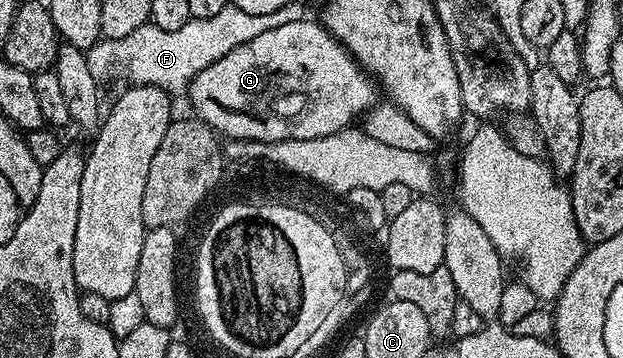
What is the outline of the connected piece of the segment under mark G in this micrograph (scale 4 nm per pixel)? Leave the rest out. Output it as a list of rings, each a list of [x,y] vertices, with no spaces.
[[[307,18],[296,22],[284,22],[284,26],[276,26],[276,30],[264,30],[264,34],[252,38],[252,42],[244,42],[244,46],[236,46],[236,50],[232,50],[232,54],[224,54],[224,58],[220,58],[212,66],[200,70],[200,74],[196,74],[196,78],[190,81],[188,97],[190,96],[190,104],[194,107],[193,115],[197,119],[203,120],[209,128],[213,128],[215,133],[231,140],[276,141],[324,138],[328,134],[336,134],[344,128],[351,127],[357,116],[357,120],[365,117],[375,107],[374,88],[376,92],[375,81],[356,63],[343,44],[317,19]]]

